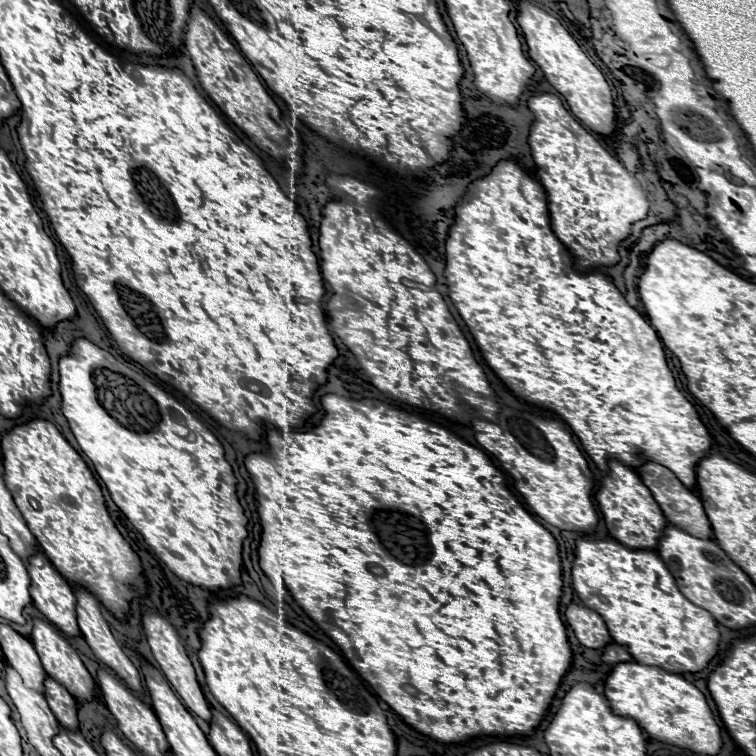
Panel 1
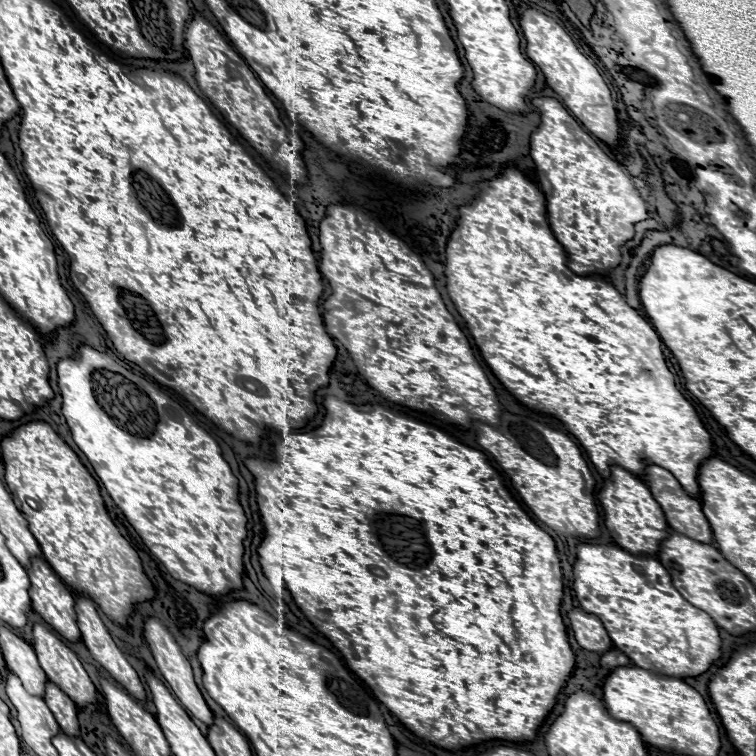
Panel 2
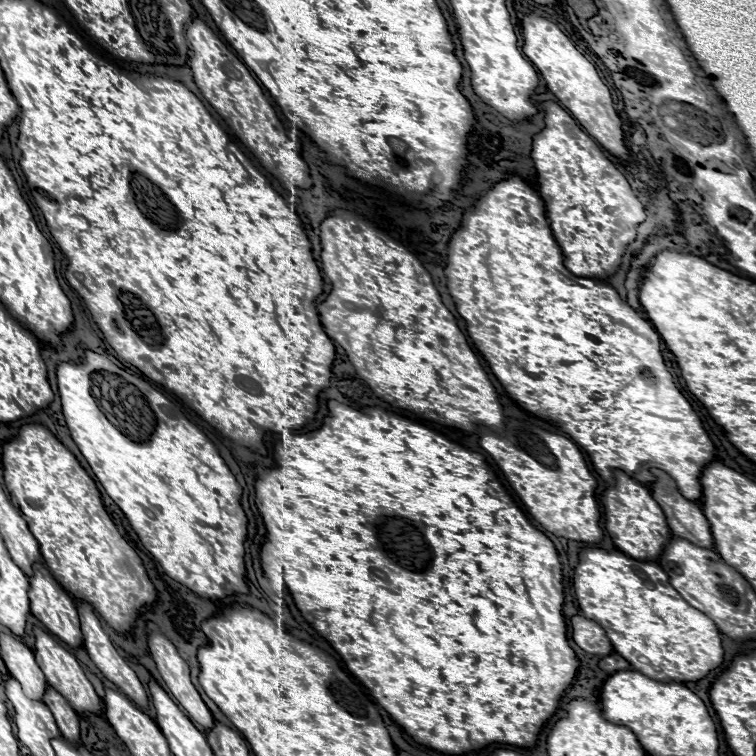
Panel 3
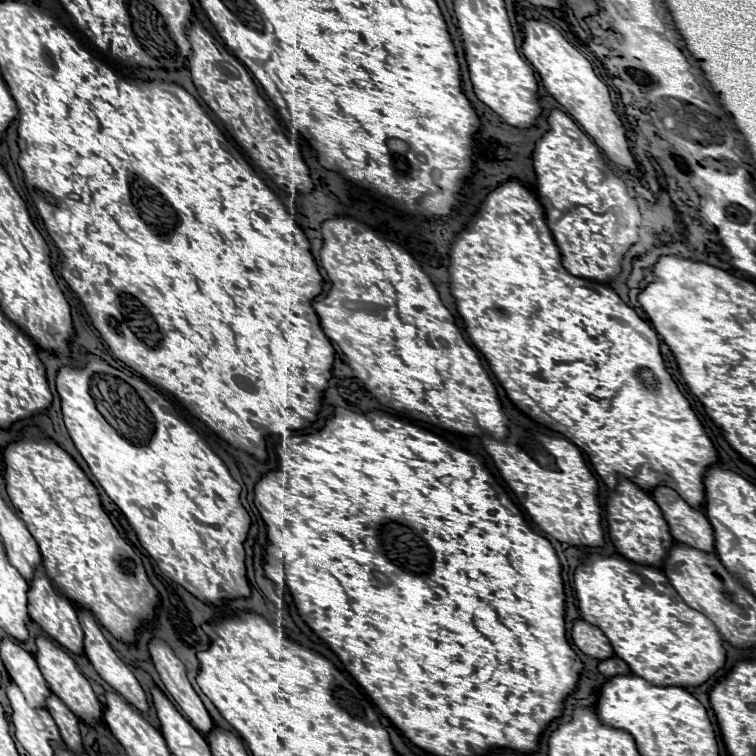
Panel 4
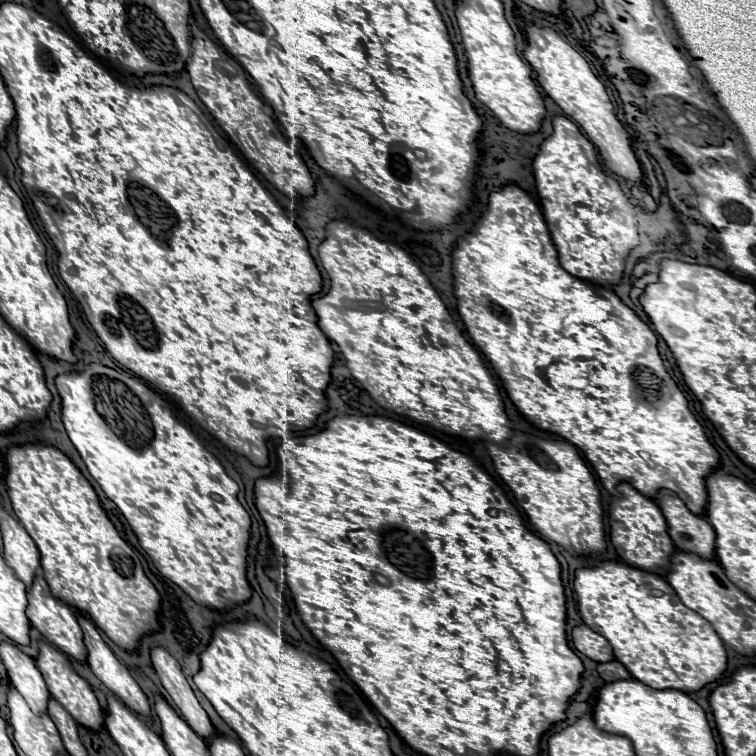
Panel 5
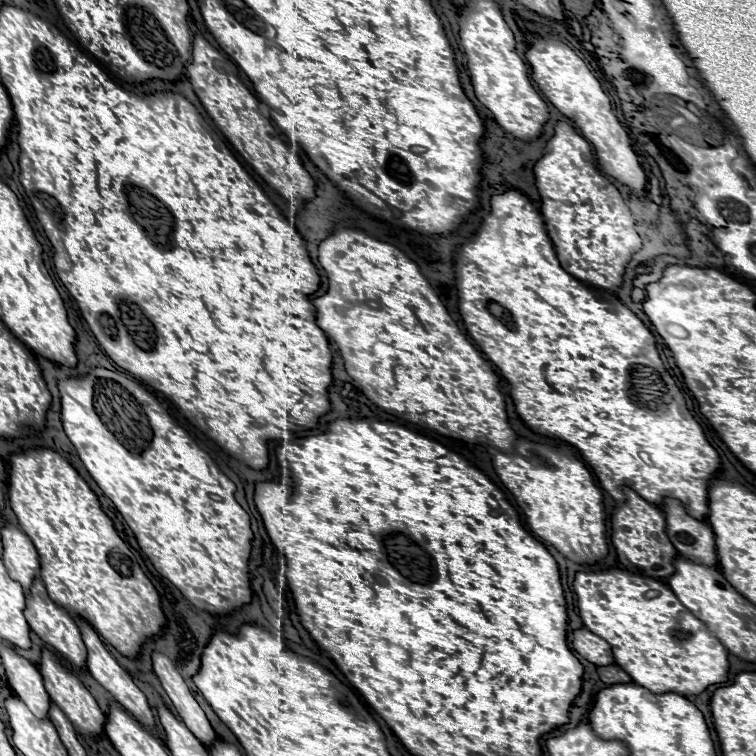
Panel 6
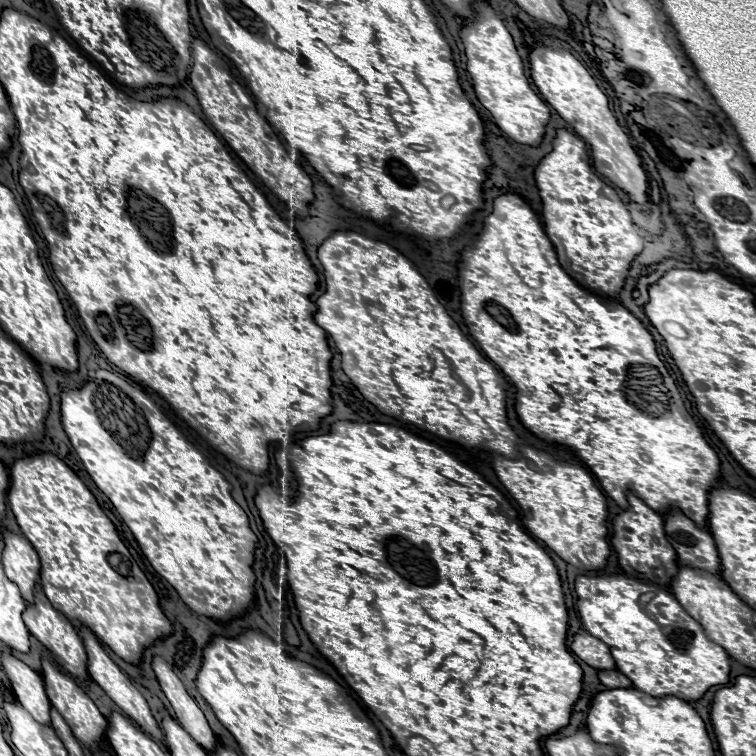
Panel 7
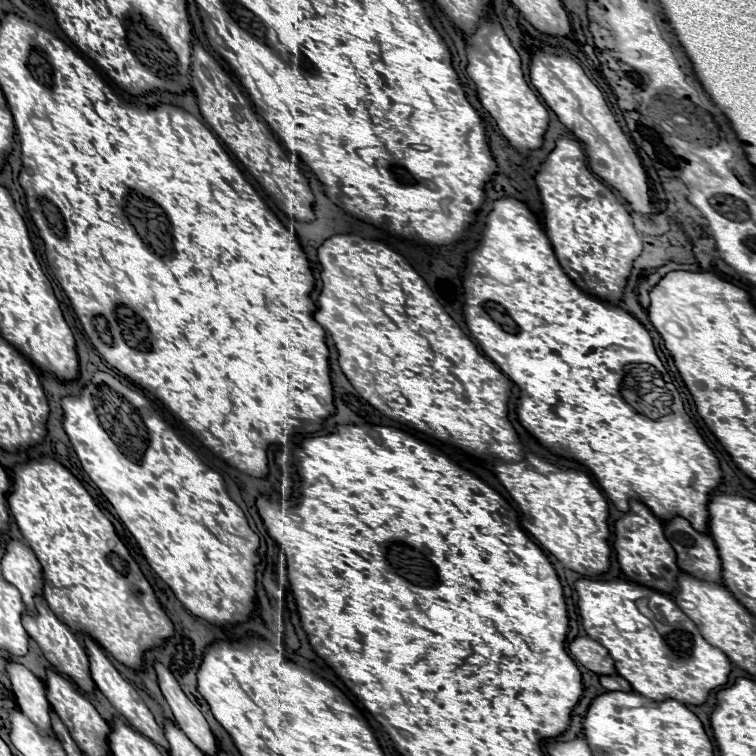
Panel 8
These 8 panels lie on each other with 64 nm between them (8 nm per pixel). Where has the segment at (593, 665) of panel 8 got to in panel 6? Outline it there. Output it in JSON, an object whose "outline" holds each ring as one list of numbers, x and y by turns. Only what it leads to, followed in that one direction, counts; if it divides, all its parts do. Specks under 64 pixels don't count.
{"outline":[[586,628,574,630,572,646,582,658,586,658,588,662,592,662,596,666,614,664,614,656,612,656,610,644,602,642,602,638,598,638,596,634,590,634,590,630,586,630]]}

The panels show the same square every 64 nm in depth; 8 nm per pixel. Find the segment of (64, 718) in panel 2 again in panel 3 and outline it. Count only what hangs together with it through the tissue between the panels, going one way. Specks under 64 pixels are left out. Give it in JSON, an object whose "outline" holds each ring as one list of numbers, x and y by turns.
{"outline":[[48,688,44,694,44,704,50,708,50,712,56,718,56,724,62,732,62,736,72,742,72,744,80,744,80,728,78,728,78,714,70,708,70,704,54,690]]}

